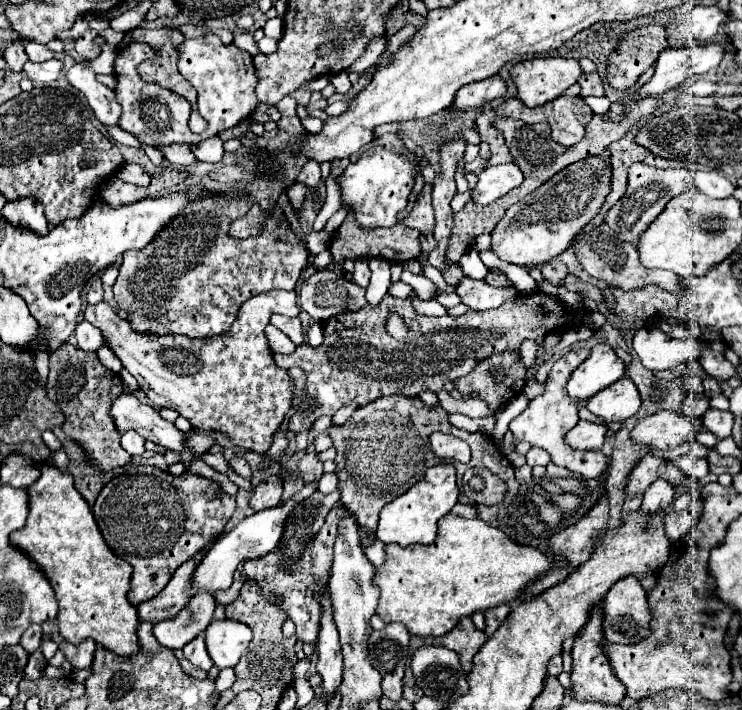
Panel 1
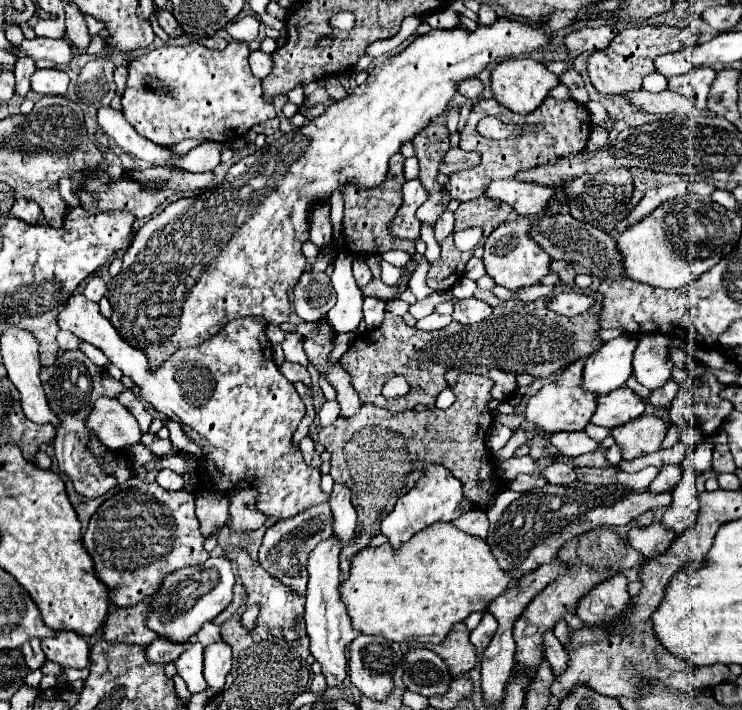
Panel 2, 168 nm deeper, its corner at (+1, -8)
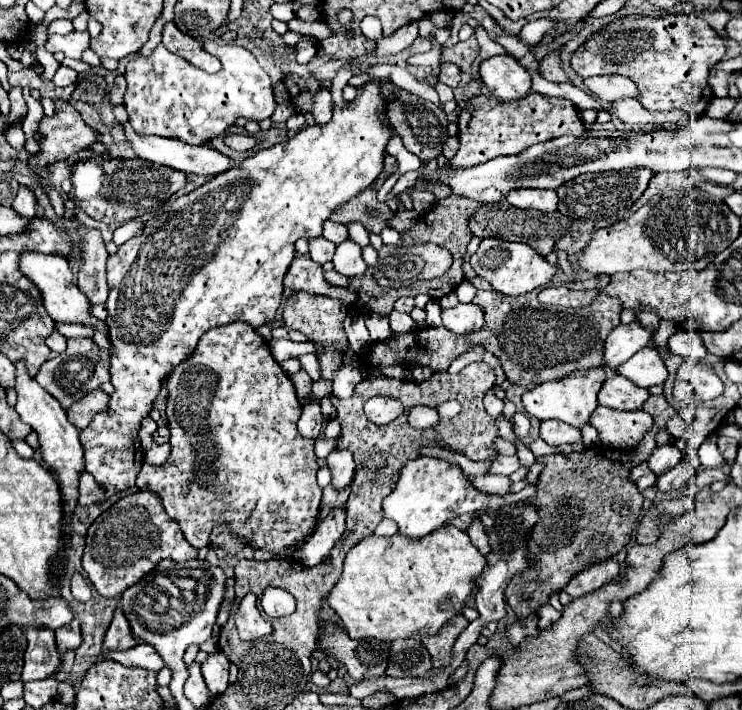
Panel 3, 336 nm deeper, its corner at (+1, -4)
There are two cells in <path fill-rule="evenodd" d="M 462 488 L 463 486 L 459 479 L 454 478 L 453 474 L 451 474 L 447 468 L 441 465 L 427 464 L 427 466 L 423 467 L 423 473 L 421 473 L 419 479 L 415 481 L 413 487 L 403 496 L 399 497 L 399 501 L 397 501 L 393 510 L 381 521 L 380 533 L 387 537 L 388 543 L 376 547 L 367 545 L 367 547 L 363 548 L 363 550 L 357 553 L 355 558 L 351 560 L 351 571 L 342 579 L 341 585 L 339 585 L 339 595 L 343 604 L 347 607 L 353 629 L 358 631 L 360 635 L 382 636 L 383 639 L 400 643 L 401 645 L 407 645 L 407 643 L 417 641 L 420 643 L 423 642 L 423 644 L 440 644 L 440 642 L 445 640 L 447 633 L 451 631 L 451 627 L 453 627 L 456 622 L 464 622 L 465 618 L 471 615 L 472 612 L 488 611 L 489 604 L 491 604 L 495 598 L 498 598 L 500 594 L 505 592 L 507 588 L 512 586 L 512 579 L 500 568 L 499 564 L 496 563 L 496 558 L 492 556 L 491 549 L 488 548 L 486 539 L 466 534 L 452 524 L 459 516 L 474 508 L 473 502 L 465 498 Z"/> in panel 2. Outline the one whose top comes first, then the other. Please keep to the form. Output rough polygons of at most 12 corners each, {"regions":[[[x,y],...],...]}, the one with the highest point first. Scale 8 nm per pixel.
{"regions":[[[427,464],[381,521],[392,548],[474,508],[447,468]],[[447,522],[367,545],[339,585],[353,629],[440,644],[512,586]]]}

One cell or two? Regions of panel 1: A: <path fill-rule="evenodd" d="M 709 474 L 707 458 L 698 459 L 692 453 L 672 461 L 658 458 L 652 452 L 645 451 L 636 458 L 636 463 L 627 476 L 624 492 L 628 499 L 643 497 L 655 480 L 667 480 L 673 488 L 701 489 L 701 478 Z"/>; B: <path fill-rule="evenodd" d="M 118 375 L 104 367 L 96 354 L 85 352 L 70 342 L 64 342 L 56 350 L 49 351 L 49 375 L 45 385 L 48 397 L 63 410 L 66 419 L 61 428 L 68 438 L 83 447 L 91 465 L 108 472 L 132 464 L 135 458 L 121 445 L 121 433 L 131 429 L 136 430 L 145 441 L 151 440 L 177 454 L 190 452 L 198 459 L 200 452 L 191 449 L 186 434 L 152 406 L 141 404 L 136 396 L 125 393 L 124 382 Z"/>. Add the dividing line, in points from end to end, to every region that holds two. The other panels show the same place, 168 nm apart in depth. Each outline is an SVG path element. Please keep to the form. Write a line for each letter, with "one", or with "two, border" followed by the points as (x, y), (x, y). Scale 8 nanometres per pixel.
A: two, border (670, 462), (673, 462), (698, 481)
B: two, border (124, 393), (114, 401), (110, 409), (115, 427), (120, 433)

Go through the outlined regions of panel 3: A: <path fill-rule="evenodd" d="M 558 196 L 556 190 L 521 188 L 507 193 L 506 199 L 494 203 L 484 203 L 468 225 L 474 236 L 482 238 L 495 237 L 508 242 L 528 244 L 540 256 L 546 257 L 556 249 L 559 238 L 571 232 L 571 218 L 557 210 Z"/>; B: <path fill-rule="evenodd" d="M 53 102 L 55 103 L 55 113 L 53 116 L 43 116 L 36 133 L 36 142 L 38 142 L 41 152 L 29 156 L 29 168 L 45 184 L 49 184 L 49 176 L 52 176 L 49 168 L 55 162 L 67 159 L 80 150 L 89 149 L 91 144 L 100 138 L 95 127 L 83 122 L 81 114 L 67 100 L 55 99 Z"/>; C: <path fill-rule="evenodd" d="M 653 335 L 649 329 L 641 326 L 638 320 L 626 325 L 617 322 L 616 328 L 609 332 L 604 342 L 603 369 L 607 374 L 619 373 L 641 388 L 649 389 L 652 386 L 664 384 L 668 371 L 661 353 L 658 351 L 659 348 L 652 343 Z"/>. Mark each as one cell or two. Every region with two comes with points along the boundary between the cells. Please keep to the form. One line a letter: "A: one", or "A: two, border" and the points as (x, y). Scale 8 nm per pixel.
A: two, border (505, 200), (519, 208), (534, 208), (548, 212), (556, 210)
B: one
C: two, border (652, 343), (633, 353), (616, 369), (617, 372)

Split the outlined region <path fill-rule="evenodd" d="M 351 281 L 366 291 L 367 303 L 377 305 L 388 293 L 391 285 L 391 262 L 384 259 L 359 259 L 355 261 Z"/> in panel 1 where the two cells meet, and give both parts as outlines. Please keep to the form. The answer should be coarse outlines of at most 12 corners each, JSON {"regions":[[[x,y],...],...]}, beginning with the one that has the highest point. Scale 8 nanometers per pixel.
{"regions":[[[369,259],[355,261],[351,281],[368,287],[371,271]],[[369,259],[367,303],[377,305],[391,285],[391,262]]]}

